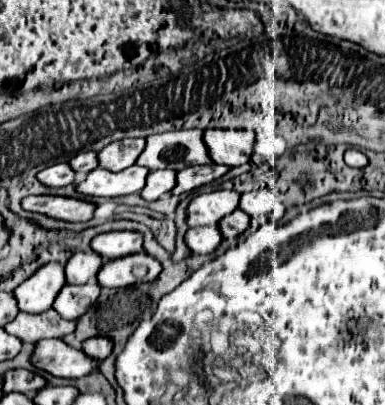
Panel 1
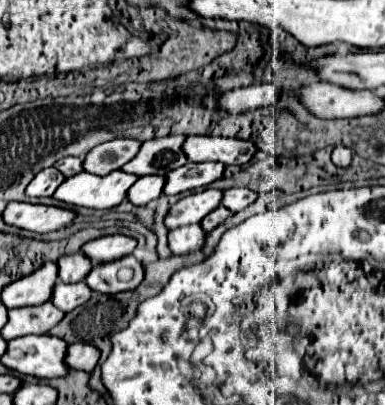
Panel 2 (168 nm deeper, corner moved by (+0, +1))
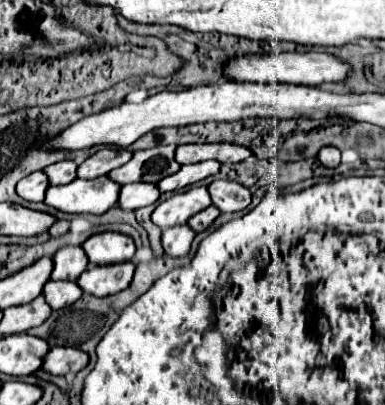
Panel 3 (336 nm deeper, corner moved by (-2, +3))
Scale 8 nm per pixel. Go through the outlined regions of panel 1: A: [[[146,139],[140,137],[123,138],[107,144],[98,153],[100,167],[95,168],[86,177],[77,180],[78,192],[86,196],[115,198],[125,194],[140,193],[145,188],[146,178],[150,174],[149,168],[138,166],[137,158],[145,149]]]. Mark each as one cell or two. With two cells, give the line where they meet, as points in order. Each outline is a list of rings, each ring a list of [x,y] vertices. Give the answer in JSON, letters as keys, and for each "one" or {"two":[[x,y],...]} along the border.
{"A":{"two":[[136,163],[116,172],[100,167]]}}

